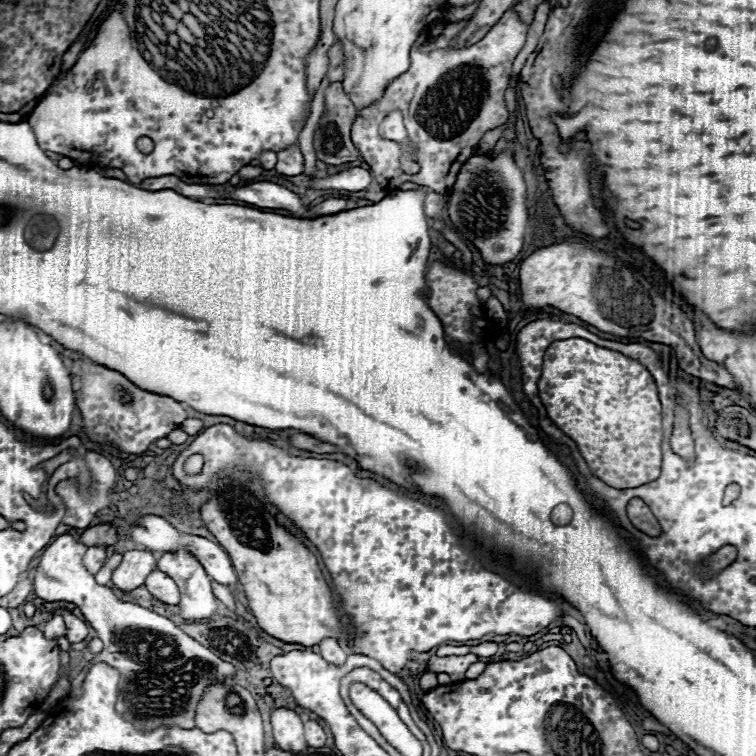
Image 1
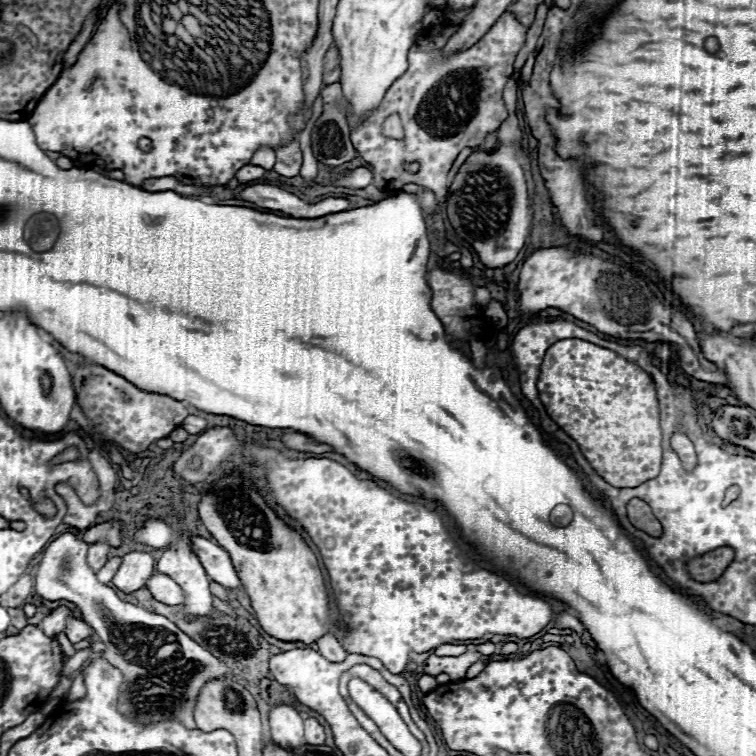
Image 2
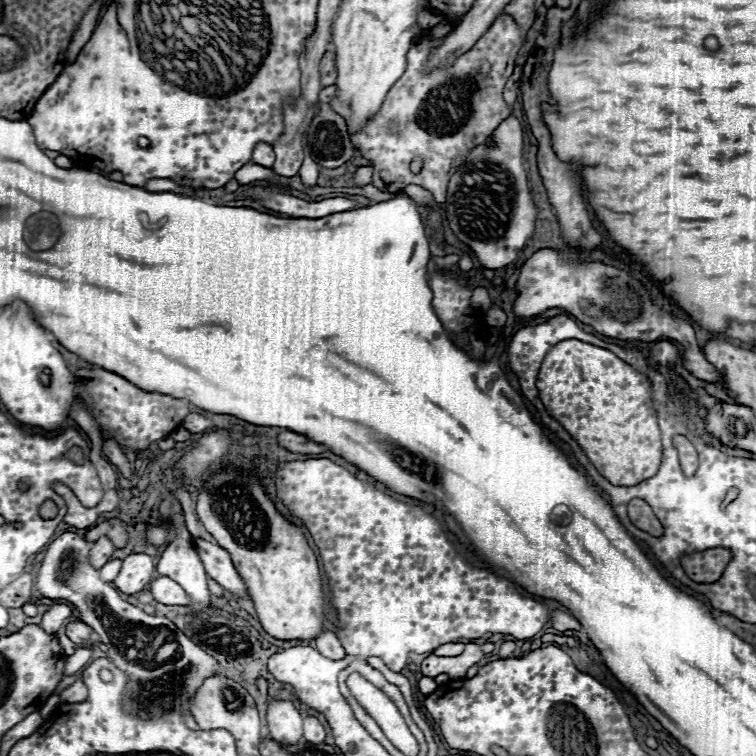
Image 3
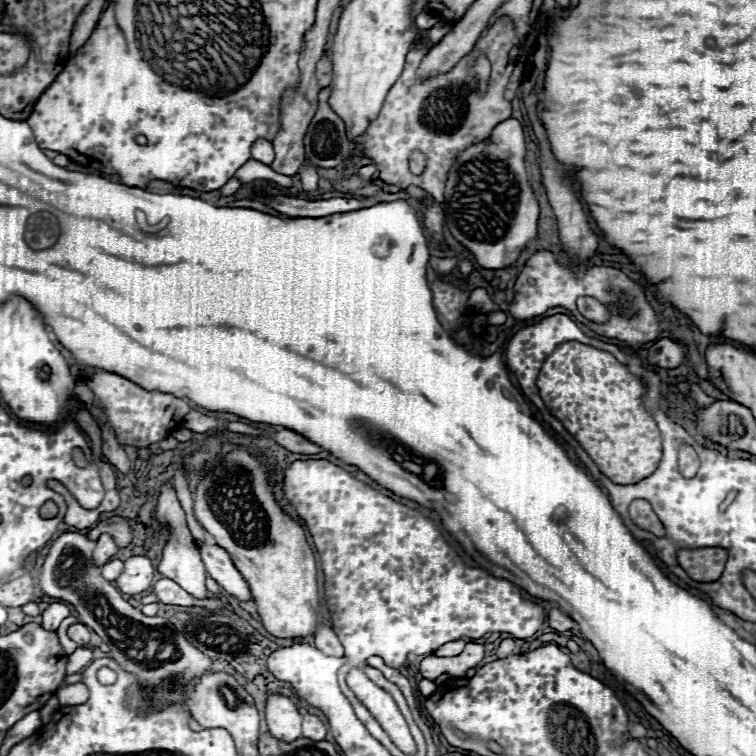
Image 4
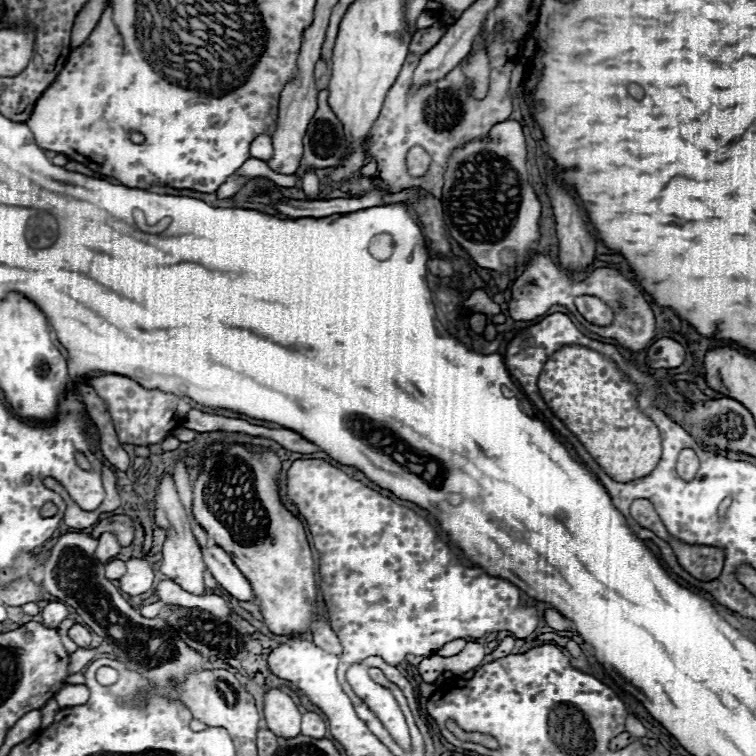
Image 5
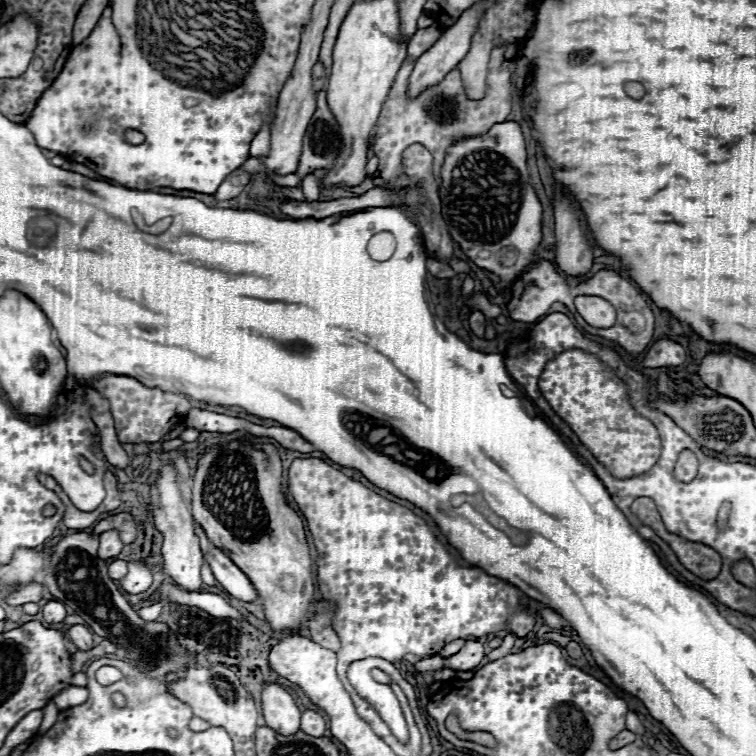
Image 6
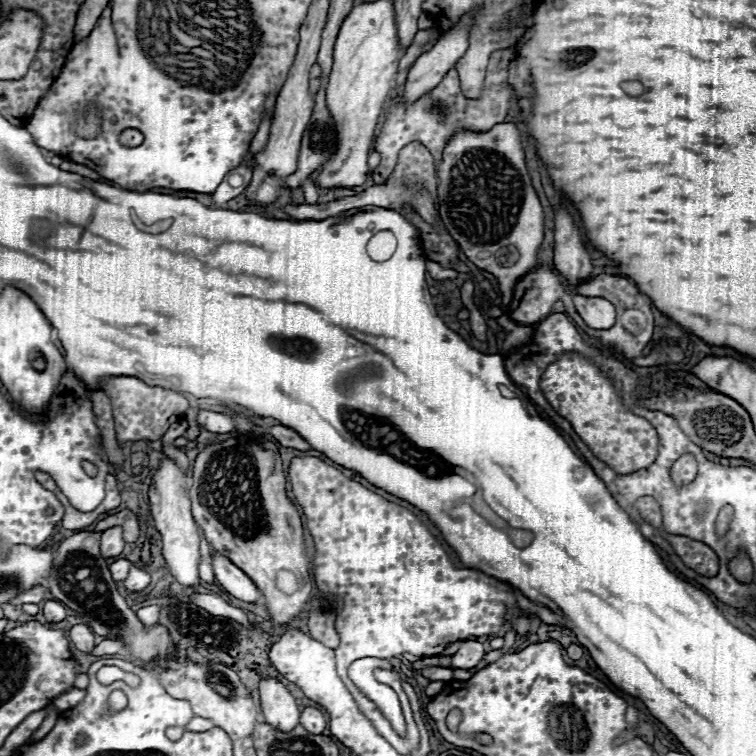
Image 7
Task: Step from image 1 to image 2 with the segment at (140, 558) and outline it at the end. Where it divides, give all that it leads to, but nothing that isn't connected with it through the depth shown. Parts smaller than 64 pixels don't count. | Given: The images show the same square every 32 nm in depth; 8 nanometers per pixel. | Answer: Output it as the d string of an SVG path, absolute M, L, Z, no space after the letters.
M130 552L122 558L122 566L114 576L114 586L126 594L146 586L148 578L155 571L156 560L148 552Z

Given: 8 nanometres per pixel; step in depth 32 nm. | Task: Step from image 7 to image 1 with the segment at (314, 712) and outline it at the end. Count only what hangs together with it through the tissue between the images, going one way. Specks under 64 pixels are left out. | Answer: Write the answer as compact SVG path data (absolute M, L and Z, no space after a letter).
M308 720L304 726L306 726L308 746L324 746L326 744L326 734L324 734L322 726L316 720Z

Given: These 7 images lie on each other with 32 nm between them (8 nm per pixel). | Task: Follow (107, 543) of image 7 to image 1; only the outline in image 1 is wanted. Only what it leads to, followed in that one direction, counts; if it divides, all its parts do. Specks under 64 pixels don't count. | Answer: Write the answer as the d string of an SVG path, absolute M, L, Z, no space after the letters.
M90 546L90 548L88 548L88 552L86 552L86 556L84 556L84 564L88 566L88 570L92 570L92 574L96 574L96 572L104 566L104 562L106 562L106 558L108 558L106 548L108 548L108 546Z

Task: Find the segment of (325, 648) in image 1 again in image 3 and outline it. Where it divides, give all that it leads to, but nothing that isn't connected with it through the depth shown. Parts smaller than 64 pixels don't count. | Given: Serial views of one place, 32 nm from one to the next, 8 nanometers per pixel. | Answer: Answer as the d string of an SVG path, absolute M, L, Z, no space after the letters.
M322 630L322 632L316 636L316 648L318 648L324 656L328 656L328 658L340 660L340 658L346 656L340 640L336 638L336 634L334 634L332 630Z

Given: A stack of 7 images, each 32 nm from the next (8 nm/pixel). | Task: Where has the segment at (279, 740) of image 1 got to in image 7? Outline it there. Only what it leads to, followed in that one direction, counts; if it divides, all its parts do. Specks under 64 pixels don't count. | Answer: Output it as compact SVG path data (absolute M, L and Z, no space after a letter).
M260 678L260 704L268 724L280 730L292 730L300 722L300 710L290 690L278 678Z

